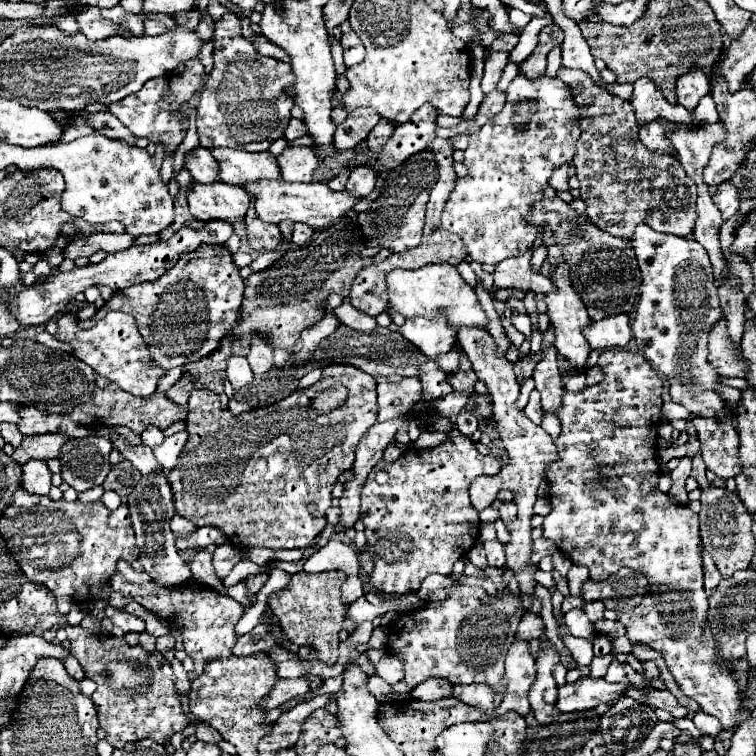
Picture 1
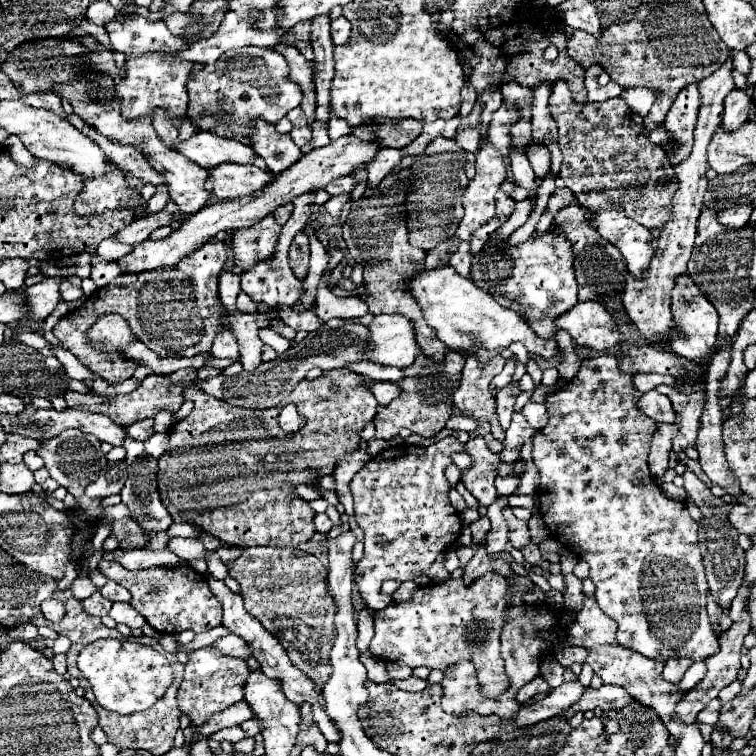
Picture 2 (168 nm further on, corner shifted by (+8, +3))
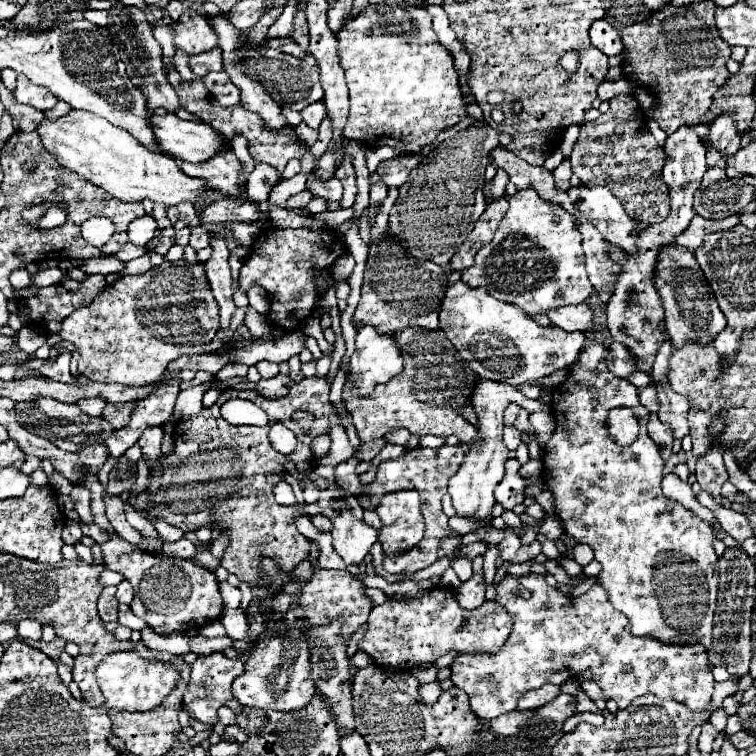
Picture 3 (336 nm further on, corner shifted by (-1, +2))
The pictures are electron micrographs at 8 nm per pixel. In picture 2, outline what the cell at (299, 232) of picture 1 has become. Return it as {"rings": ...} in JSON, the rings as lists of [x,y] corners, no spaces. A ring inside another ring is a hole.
{"rings":[[[298,232],[290,244],[290,268],[294,276],[300,280],[304,280],[308,274],[308,258],[310,258],[308,236],[304,232]]]}

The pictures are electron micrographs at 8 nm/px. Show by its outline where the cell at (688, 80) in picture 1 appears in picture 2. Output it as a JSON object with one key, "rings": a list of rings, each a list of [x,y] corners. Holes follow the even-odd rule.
{"rings":[[[688,84],[680,96],[676,96],[676,104],[672,104],[664,128],[670,132],[670,136],[680,144],[676,152],[668,152],[670,164],[676,166],[682,160],[690,156],[692,150],[692,132],[696,126],[696,112],[700,108],[700,92],[696,84]]]}

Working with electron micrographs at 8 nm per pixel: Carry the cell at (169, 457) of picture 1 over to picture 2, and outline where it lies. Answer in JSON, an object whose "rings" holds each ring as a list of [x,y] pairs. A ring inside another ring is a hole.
{"rings":[[[162,432],[162,434],[154,434],[154,436],[150,436],[146,442],[144,442],[144,448],[146,448],[146,452],[150,454],[150,456],[154,456],[154,458],[160,458],[166,450],[168,450],[168,432]]]}

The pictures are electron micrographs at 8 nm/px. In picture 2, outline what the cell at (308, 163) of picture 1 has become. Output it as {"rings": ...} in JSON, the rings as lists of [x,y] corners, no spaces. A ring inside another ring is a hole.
{"rings":[[[264,120],[256,122],[256,130],[250,136],[254,152],[266,162],[266,166],[278,174],[288,170],[296,160],[300,160],[302,150],[292,142],[290,136],[282,136]]]}

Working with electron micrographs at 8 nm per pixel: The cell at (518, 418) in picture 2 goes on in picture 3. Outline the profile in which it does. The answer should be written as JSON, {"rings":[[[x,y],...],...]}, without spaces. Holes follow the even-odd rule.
{"rings":[[[508,459],[505,463],[505,477],[495,489],[497,503],[501,503],[505,509],[513,509],[513,505],[523,503],[525,487],[525,477],[521,477],[519,471],[513,471],[513,459]]]}

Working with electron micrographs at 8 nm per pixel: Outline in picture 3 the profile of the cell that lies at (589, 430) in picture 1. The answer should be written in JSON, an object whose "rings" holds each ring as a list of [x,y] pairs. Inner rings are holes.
{"rings":[[[585,345],[569,377],[553,389],[551,411],[555,415],[555,431],[543,449],[547,457],[543,459],[543,479],[555,495],[555,515],[563,521],[567,535],[595,551],[595,559],[603,565],[599,583],[609,591],[611,605],[629,619],[633,635],[653,635],[659,641],[683,645],[701,643],[709,649],[719,583],[713,531],[693,511],[661,493],[663,459],[659,447],[649,439],[645,423],[641,423],[641,433],[629,447],[611,445],[605,419],[613,407],[633,409],[639,421],[645,421],[649,411],[639,403],[637,387],[607,369],[605,357],[605,345]]]}

